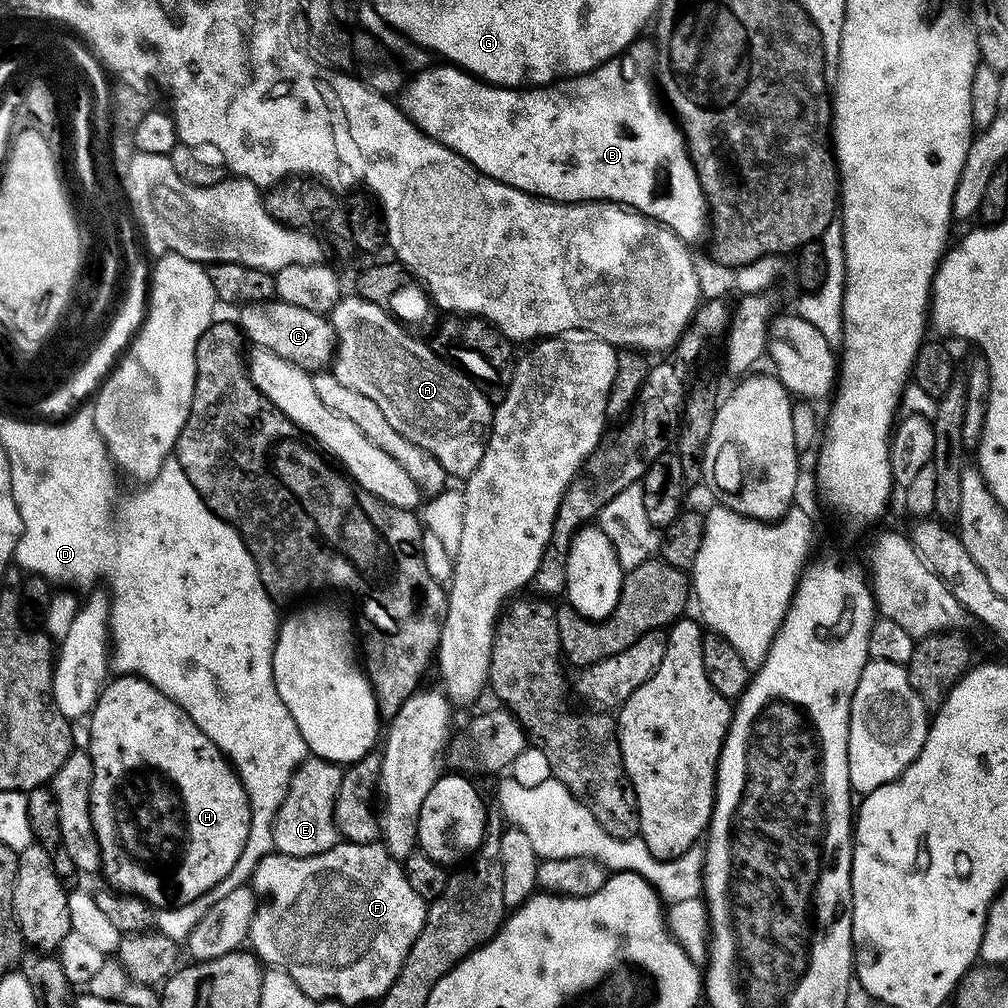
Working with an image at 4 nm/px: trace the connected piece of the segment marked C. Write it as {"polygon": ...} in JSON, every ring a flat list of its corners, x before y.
{"polygon":[[281,300,246,302,237,312,236,322,241,333,249,337,255,347,268,349,309,372,325,367,333,359,335,334,331,321,323,313]]}

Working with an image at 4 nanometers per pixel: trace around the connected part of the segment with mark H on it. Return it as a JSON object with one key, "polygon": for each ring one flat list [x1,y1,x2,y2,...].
{"polygon":[[120,674,117,680,109,679,100,689,100,697,90,713,88,724,88,745,86,751,94,766,94,778,90,782,90,818,94,822,94,834,100,847,100,866,102,876,117,892,138,896,153,906,179,906,189,904,200,895,218,886,224,878,234,870,242,850,246,846,246,838,250,834,250,802,246,790,240,781,240,774,232,767,232,761,218,750,202,730,175,704,162,690,158,690,150,681,141,676]]}

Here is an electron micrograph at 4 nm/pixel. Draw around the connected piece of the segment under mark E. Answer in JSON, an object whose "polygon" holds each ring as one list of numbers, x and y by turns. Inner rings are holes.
{"polygon":[[309,755,292,773,288,793,272,823,272,846,281,856,313,856,330,850,338,842,334,802,344,777,339,764]]}

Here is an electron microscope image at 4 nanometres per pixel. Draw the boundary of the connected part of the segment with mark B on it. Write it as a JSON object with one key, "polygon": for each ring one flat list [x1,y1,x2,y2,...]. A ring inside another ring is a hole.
{"polygon":[[637,38,620,53,618,58,608,60,605,64,600,64,588,72,581,72,579,76,561,78,543,86,501,88,495,84,485,83,480,77,465,72,462,68,432,66,425,71,419,71,407,81,406,91,403,93,405,101,403,100,402,107,408,119,420,131,437,140,438,143,445,144,447,148,454,150,462,158,466,158,479,172,484,172,491,180,508,184,511,188,517,188,523,192,529,192,530,195,539,196,542,200,554,200,562,204,611,202,627,206,647,216,649,220,654,220,657,224,669,228,675,236,681,235,695,239,695,236,698,236,703,228,703,204,700,204,700,193,697,192,692,170,688,167,688,161,684,159,684,152,681,152,680,140,677,139,676,132,673,132,671,124,661,115,660,109,656,107,656,101,653,100,654,87,650,81,654,79,655,65,652,48]]}

